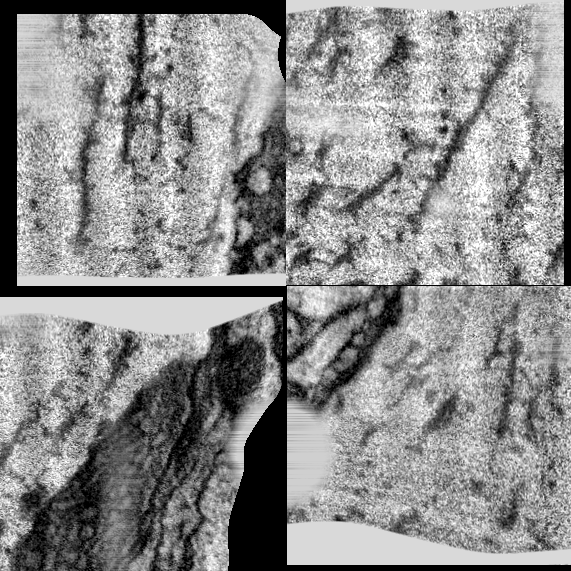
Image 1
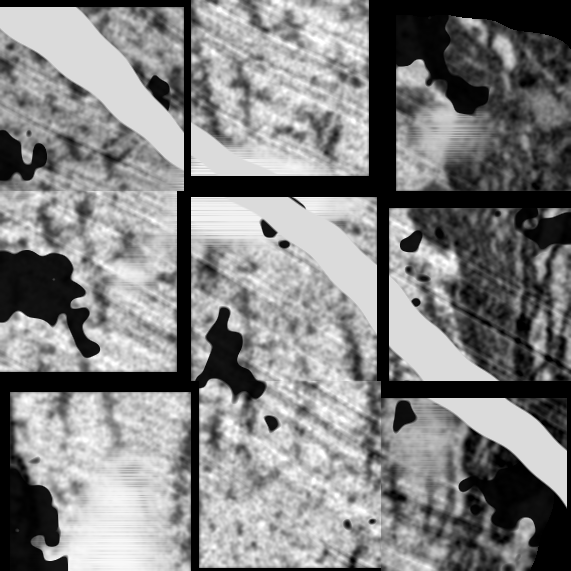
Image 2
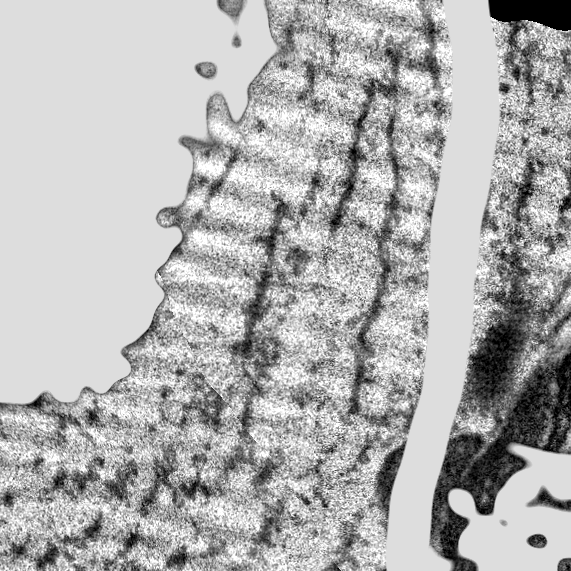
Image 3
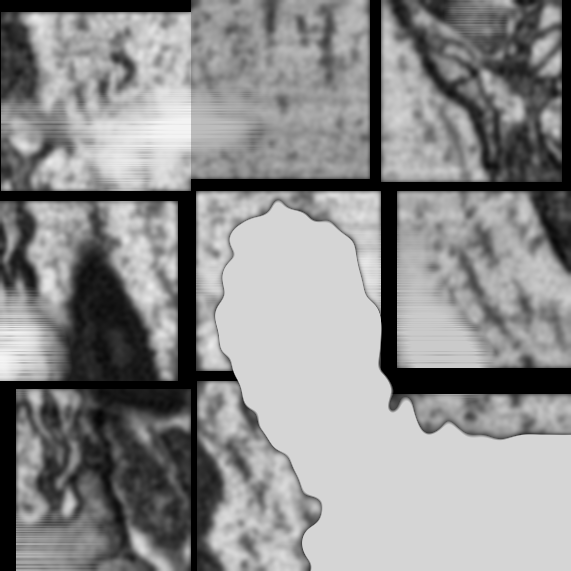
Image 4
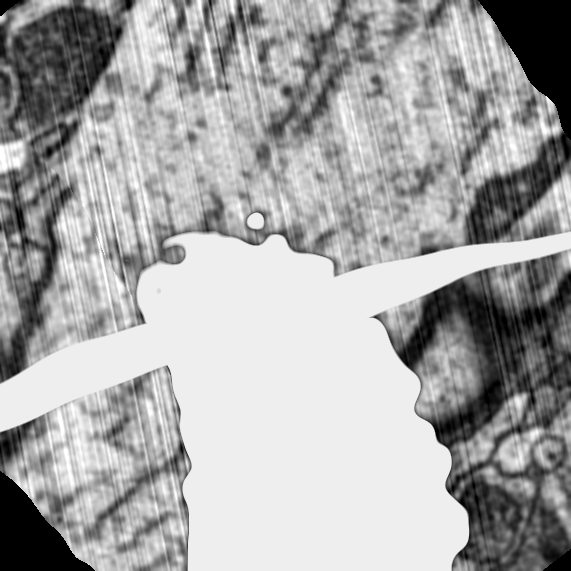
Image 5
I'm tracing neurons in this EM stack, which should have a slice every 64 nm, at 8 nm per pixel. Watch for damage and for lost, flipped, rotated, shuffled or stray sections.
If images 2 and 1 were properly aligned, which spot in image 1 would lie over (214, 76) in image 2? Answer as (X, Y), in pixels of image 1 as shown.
(377, 229)

